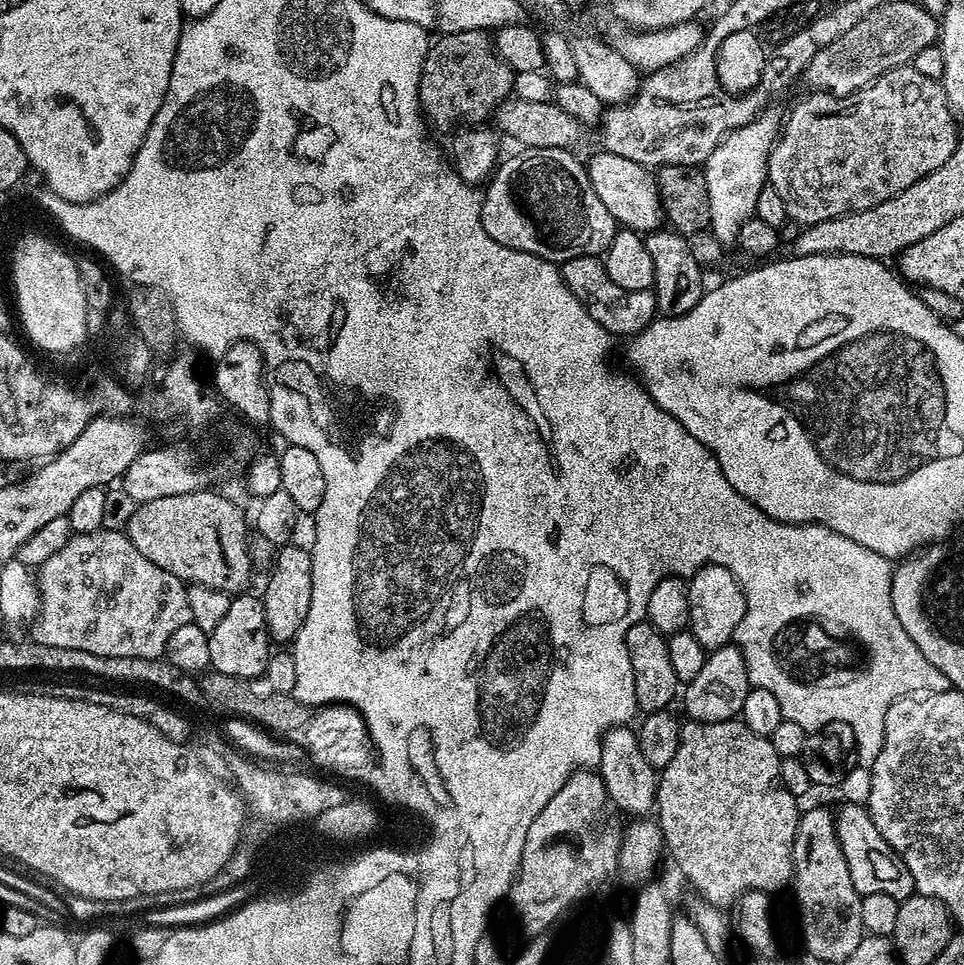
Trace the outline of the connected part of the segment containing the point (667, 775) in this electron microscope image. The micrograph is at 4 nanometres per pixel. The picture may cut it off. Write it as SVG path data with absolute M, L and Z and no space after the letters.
M685 719L680 725L680 737L678 738L678 750L674 750L674 758L665 768L659 769L658 783L656 786L655 815L658 817L661 834L664 838L663 847L667 855L672 855L674 863L680 867L680 872L693 884L695 895L701 896L706 902L710 902L718 908L731 909L742 894L747 892L766 892L776 894L780 887L791 881L792 875L792 847L794 846L794 834L800 821L802 811L797 797L789 794L780 781L781 753L776 753L773 741L766 736L759 736L739 719L723 720L722 722L710 722L702 724L698 720Z

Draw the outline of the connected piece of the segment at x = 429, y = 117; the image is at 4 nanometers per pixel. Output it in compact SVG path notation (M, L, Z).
M487 31L446 33L431 41L424 59L420 71L420 110L433 129L480 126L513 95L515 87L516 73L496 55L493 37Z

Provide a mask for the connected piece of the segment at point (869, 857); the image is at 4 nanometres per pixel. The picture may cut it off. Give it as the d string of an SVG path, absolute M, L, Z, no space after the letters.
M844 804L835 813L838 843L842 846L842 854L846 856L846 866L850 866L850 878L854 882L854 890L858 894L890 894L895 900L905 900L916 892L914 878L910 878L910 870L900 861L900 856L878 834L874 822L870 818L867 807L860 804Z

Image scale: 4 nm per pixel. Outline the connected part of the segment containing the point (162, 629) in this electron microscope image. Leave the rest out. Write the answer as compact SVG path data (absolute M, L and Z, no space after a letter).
M103 526L97 529L96 532L75 533L68 539L66 546L62 546L62 550L58 550L58 554L53 554L50 558L46 558L46 562L40 565L38 571L35 573L36 586L40 593L40 609L30 628L32 630L32 634L30 634L31 639L42 643L48 648L82 650L83 652L98 654L99 656L109 656L110 658L161 659L164 655L166 642L170 642L170 637L181 626L192 623L190 602L188 601L188 590L185 581L179 580L174 574L170 574L170 570L162 570L162 566L154 566L154 562L150 562L150 558L146 558L140 553L138 546L134 546L134 542L130 542L123 531L111 532L108 528L108 526Z

